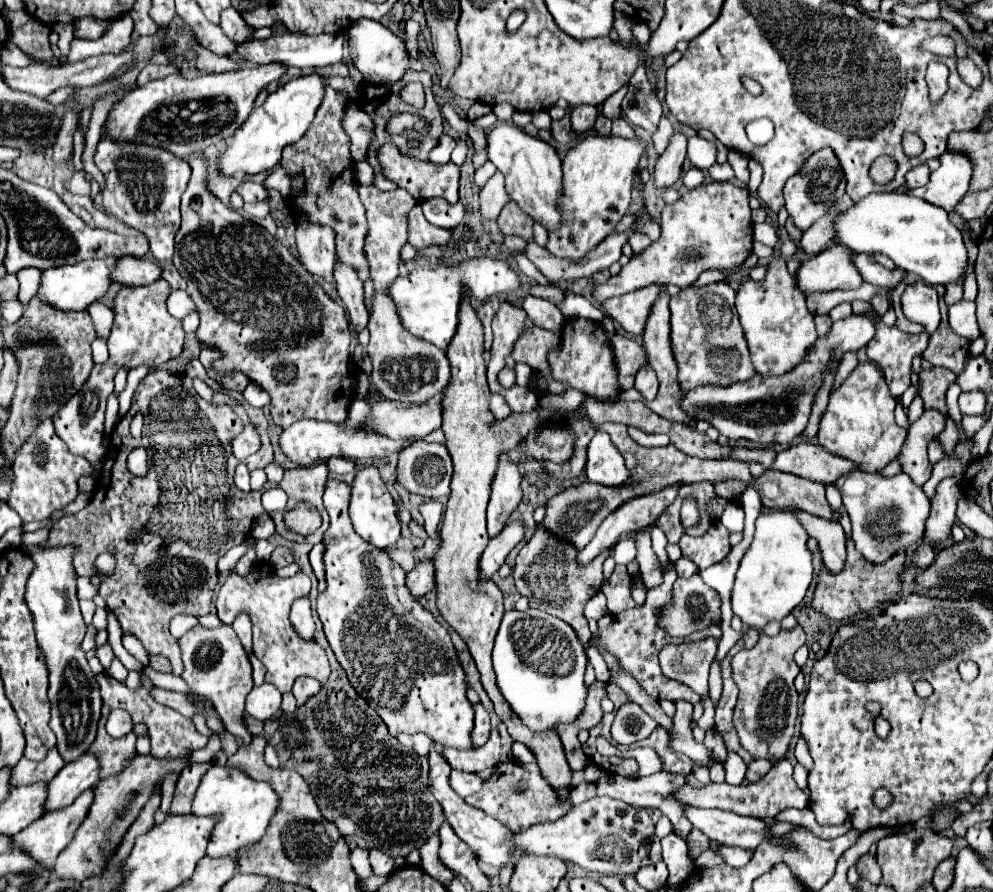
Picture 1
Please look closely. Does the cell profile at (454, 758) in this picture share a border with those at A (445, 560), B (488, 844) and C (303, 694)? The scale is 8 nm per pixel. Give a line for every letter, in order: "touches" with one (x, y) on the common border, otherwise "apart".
A: touches (507, 729)
B: touches (444, 759)
C: apart

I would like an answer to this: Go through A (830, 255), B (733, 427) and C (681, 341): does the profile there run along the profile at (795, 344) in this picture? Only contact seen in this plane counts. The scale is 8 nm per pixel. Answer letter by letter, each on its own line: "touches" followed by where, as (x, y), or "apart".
A: touches (797, 287)
B: touches (790, 368)
C: touches (743, 333)

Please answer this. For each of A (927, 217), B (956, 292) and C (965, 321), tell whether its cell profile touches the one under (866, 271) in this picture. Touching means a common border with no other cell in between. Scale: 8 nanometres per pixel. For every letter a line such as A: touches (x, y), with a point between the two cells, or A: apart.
A: touches (863, 253)
B: apart
C: apart

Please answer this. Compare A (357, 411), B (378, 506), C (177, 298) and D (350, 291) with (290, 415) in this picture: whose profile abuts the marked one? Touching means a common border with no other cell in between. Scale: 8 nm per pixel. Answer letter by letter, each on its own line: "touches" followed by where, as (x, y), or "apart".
A: touches (323, 420)
B: apart
C: touches (192, 300)
D: touches (346, 313)

